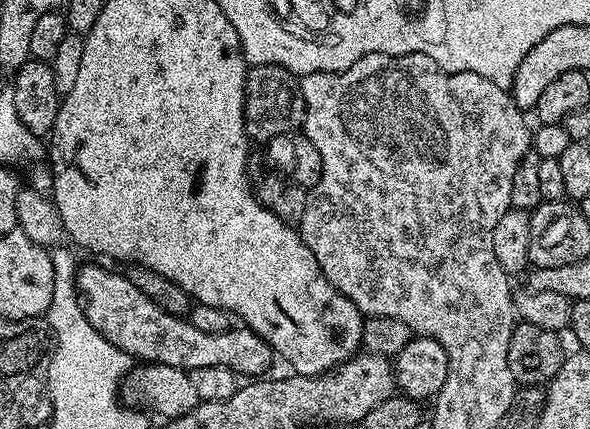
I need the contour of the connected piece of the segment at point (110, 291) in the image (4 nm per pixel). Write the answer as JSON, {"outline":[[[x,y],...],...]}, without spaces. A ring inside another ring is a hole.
{"outline":[[[86,265],[77,270],[74,275],[74,286],[78,292],[78,302],[92,327],[112,343],[112,347],[120,347],[138,363],[149,363],[152,365],[163,365],[164,367],[176,367],[177,369],[191,370],[200,367],[228,367],[235,375],[242,379],[258,379],[270,369],[270,364],[276,361],[274,348],[260,335],[256,335],[252,330],[245,327],[232,327],[228,331],[220,331],[216,335],[209,331],[199,331],[192,327],[192,323],[185,317],[168,315],[144,291],[139,291],[130,282],[125,272],[113,273],[110,269],[105,269],[102,265]]]}

